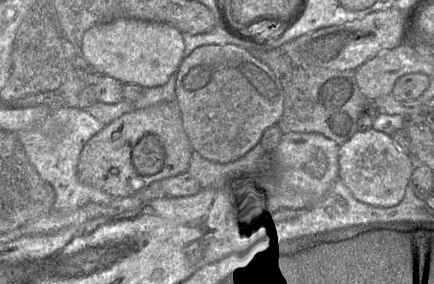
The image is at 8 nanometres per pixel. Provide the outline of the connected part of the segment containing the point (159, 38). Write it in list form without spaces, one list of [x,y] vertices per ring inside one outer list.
[[[121,18],[88,29],[82,38],[80,54],[103,75],[123,84],[151,88],[166,84],[177,72],[184,47],[182,32],[170,24]]]

